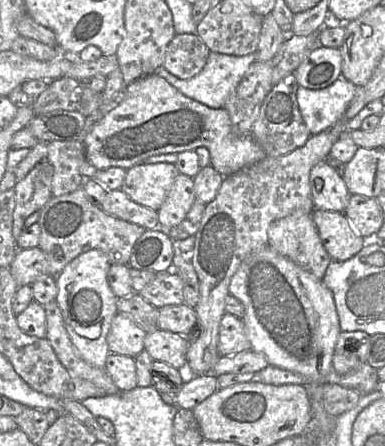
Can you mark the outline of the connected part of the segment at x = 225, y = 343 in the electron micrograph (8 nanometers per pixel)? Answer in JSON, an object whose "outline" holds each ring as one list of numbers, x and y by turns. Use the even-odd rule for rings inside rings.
{"outline":[[225,313,220,322,218,352,221,356,232,356,251,349,242,319]]}

